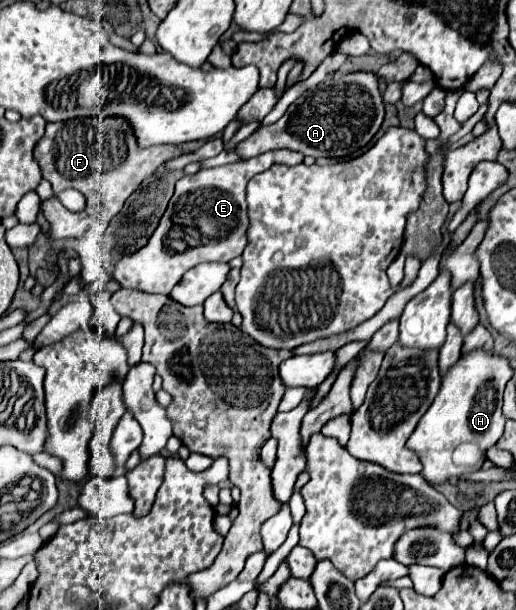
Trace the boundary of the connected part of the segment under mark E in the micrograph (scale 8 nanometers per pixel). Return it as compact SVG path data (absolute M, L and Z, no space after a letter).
M277 149L247 161L199 169L195 175L181 177L149 243L137 253L121 257L113 277L121 283L121 287L141 289L147 293L169 293L189 267L205 261L229 261L239 257L245 249L245 229L249 227L245 187L253 175L269 169L273 161L297 165L303 161L303 155L291 149Z

